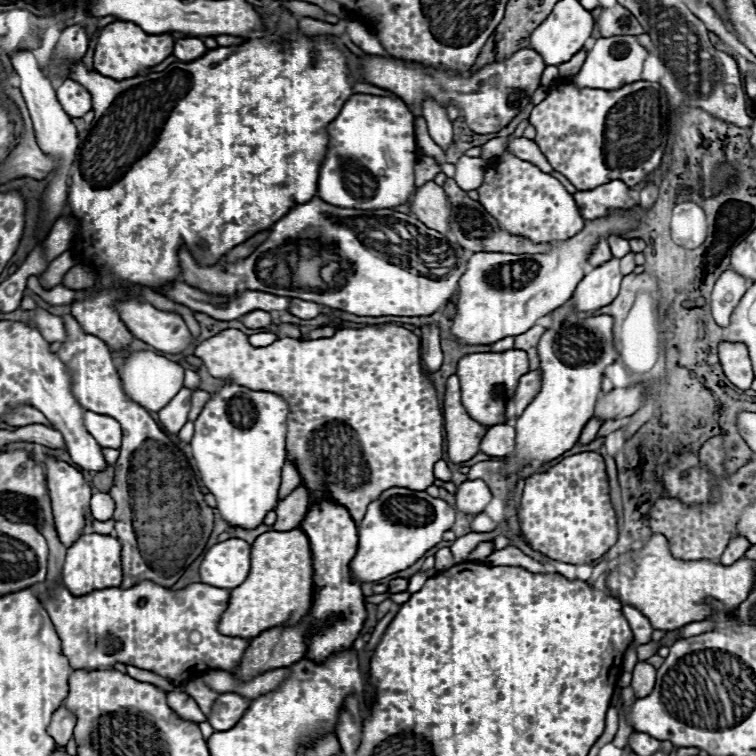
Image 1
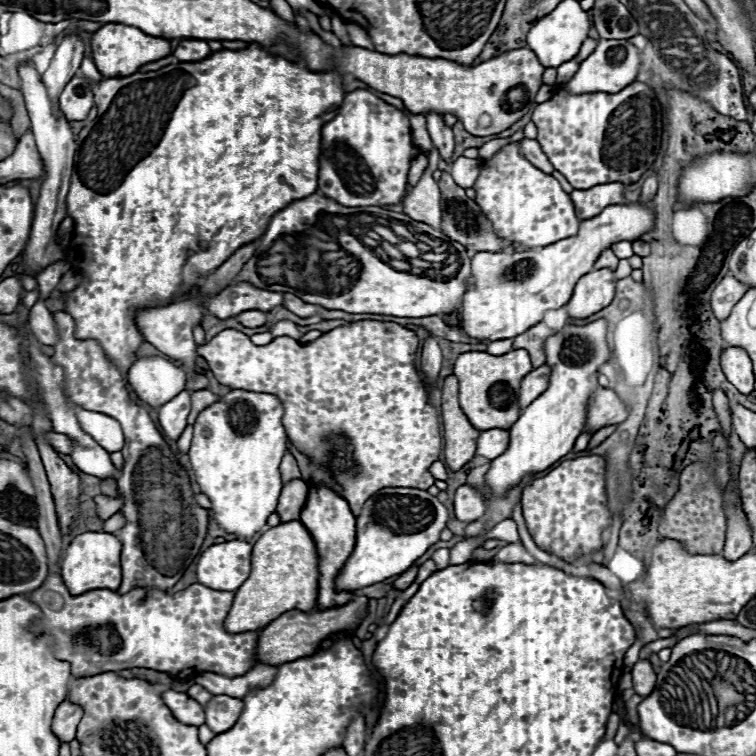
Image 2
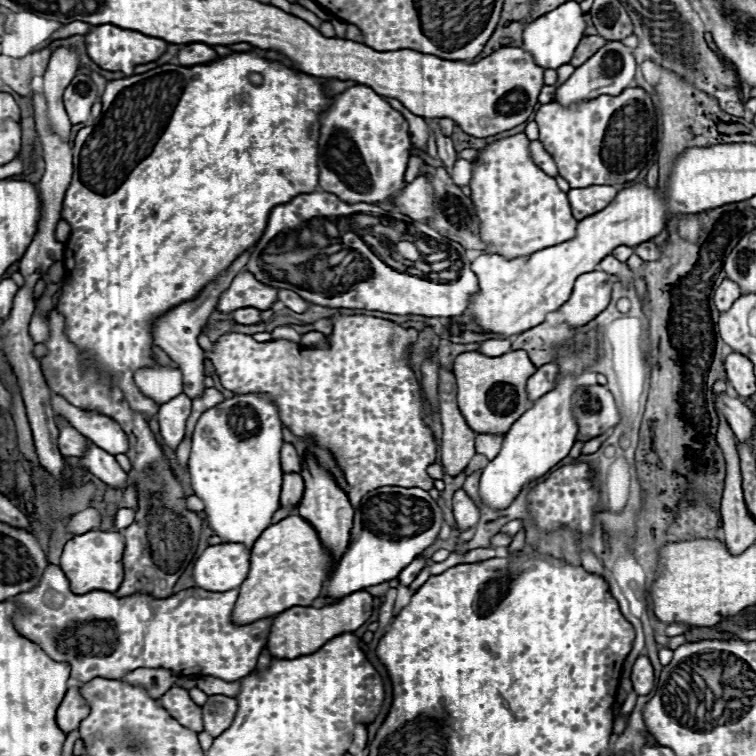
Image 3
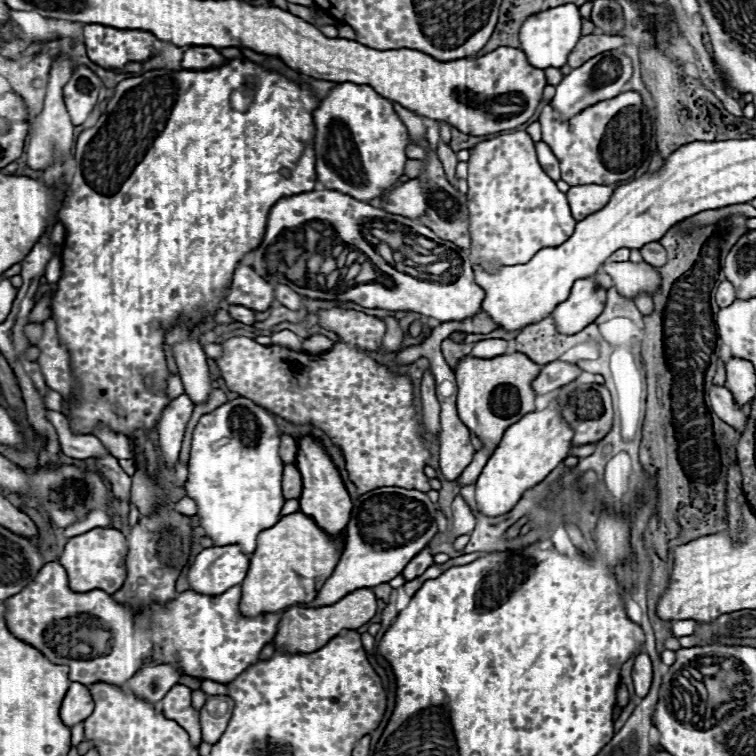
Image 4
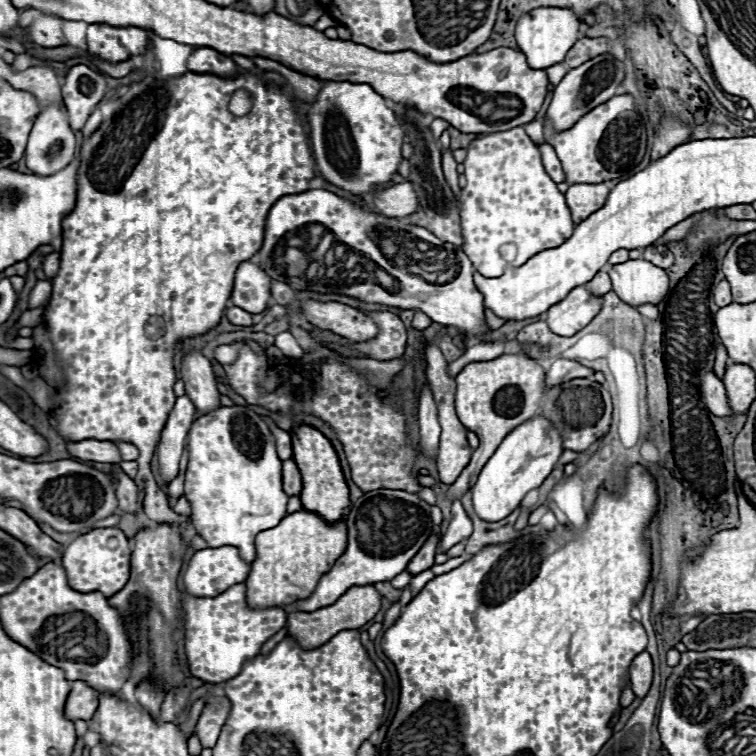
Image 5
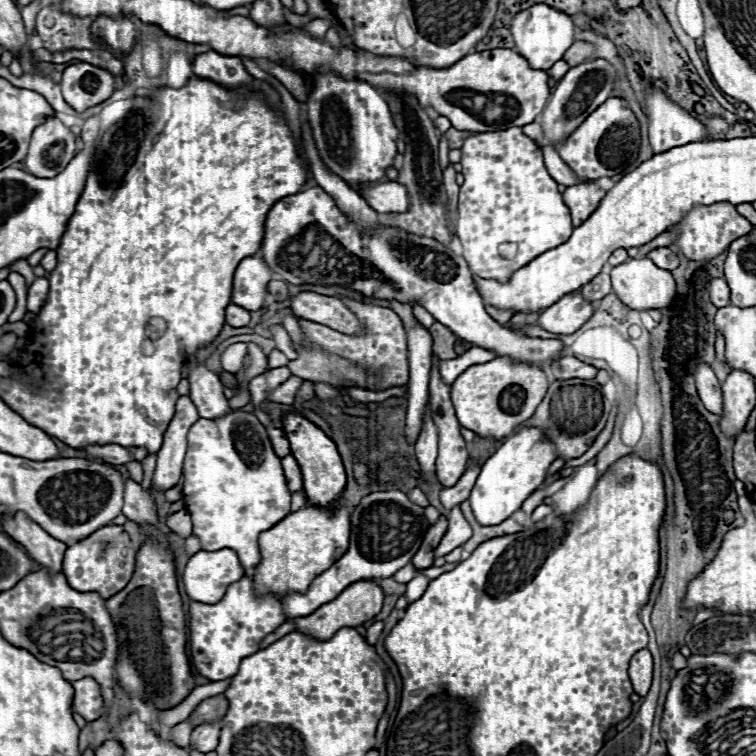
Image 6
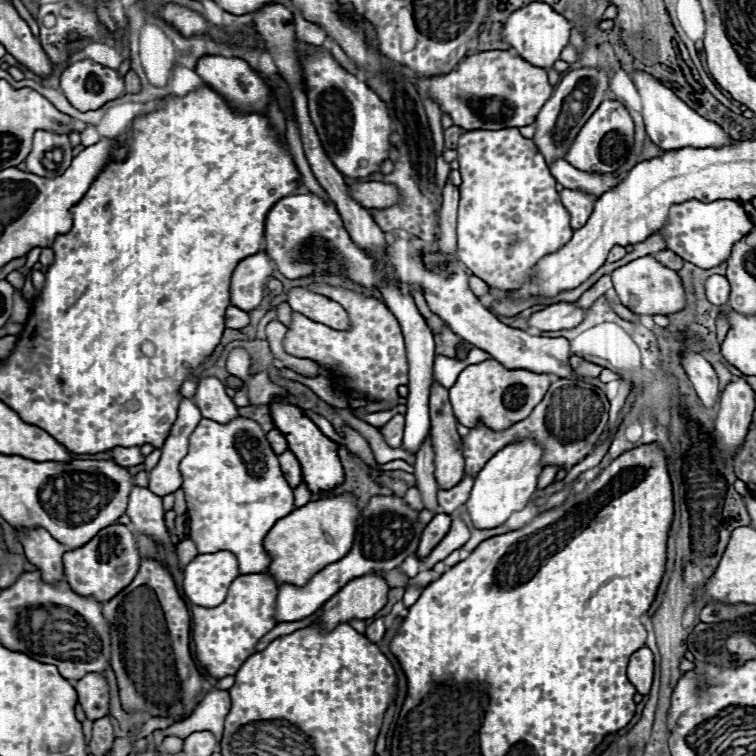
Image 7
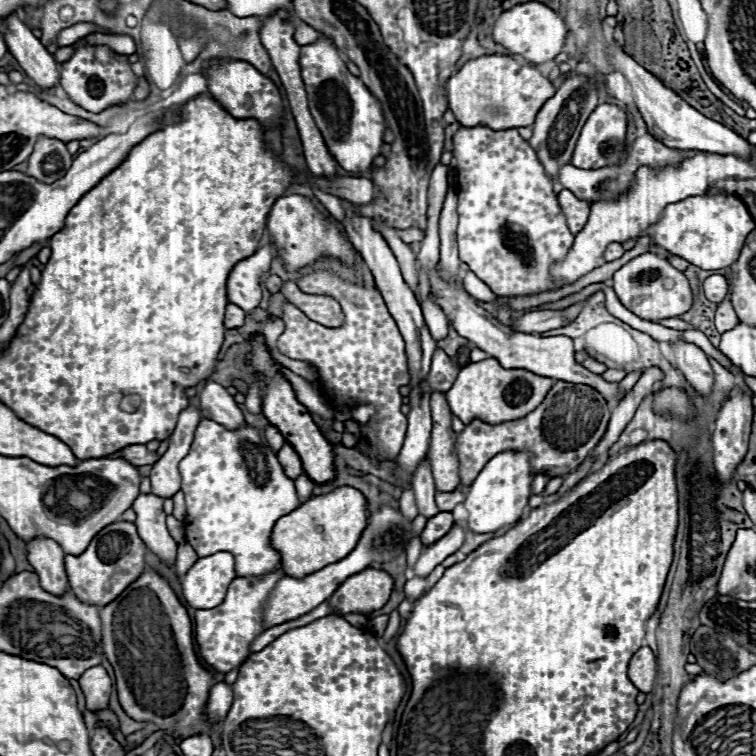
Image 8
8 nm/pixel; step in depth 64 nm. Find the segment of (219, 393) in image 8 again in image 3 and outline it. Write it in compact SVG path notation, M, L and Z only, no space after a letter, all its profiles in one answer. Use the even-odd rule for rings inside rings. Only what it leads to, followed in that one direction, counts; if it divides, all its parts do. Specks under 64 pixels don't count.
M244 252L242 256L236 258L236 262L212 284L208 284L200 296L192 302L186 302L186 304L180 304L176 308L172 308L168 314L164 314L162 318L158 318L154 322L154 342L156 346L160 346L176 364L178 368L182 370L182 376L184 376L184 394L188 394L192 400L202 396L206 386L204 386L204 350L198 346L198 334L202 332L202 326L206 324L208 316L214 312L216 304L218 304L218 298L220 294L230 286L232 278L248 264L248 258L250 258L250 252Z

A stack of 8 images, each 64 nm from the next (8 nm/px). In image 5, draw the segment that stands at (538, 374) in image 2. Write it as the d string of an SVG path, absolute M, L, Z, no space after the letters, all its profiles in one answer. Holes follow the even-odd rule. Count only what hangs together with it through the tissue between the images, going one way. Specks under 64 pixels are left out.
M558 358L550 366L550 370L546 372L546 388L552 388L552 386L556 386L560 382L568 382L572 378L588 378L592 374L594 374L592 368L586 368L580 362L576 362L576 360Z

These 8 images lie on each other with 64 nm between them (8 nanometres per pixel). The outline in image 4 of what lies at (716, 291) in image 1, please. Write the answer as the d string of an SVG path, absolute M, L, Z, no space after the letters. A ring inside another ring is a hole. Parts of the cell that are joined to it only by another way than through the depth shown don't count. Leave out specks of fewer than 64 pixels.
M724 280L724 282L718 286L718 292L715 294L715 300L718 302L718 306L720 306L720 308L726 308L726 306L730 306L730 304L736 300L734 286L732 286L728 280Z

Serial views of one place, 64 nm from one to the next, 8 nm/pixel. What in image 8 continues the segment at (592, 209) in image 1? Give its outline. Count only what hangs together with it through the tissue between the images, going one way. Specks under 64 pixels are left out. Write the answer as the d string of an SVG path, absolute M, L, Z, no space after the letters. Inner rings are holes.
M562 190L558 194L558 204L562 208L562 214L566 218L566 224L570 228L572 234L578 234L582 228L584 228L584 222L588 220L588 214L590 214L590 204L576 198L570 190Z

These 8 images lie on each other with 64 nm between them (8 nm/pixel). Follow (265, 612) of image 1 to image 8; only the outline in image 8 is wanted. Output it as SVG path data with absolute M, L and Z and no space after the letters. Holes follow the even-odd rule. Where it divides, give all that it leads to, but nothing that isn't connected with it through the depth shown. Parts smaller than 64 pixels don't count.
M340 486L328 494L320 494L304 502L300 508L282 516L272 530L272 546L282 554L280 568L284 574L302 578L324 566L348 556L368 522L368 502L364 494L352 486Z

